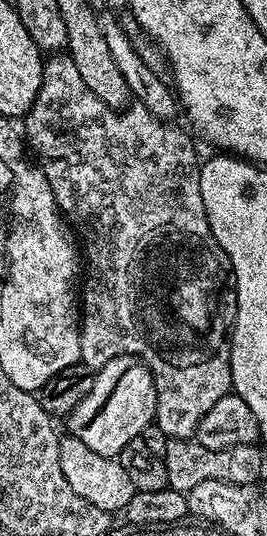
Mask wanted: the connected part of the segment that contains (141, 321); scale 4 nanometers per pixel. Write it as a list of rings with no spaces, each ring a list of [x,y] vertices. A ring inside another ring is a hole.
[[[53,55],[45,61],[45,70],[43,71],[43,79],[41,80],[41,86],[39,87],[39,95],[35,99],[35,103],[31,107],[31,111],[23,119],[23,137],[27,142],[28,148],[33,149],[37,152],[36,160],[40,162],[39,168],[42,173],[45,174],[47,180],[49,180],[49,186],[51,191],[55,195],[57,200],[57,208],[61,210],[62,214],[70,222],[71,220],[77,224],[77,229],[81,232],[80,244],[83,246],[83,261],[91,272],[97,276],[97,281],[101,285],[89,285],[84,286],[83,289],[83,316],[80,318],[79,324],[81,327],[81,360],[80,364],[87,366],[89,369],[94,371],[103,368],[107,363],[111,363],[111,359],[116,357],[122,357],[123,355],[131,355],[140,359],[144,365],[149,368],[151,375],[155,379],[155,391],[157,392],[157,416],[155,423],[160,427],[161,430],[171,439],[189,439],[196,434],[199,423],[203,419],[203,415],[207,415],[207,411],[211,411],[211,407],[215,407],[215,403],[219,403],[219,399],[223,399],[231,392],[233,388],[233,376],[231,375],[231,351],[229,350],[229,339],[231,336],[231,330],[233,328],[233,316],[237,314],[237,290],[234,282],[231,280],[231,270],[229,262],[225,256],[225,253],[219,247],[219,243],[215,239],[215,235],[211,231],[211,227],[207,223],[207,215],[205,214],[205,208],[203,207],[203,195],[199,195],[199,160],[197,161],[197,153],[193,150],[193,145],[189,142],[189,137],[185,133],[180,133],[177,129],[172,129],[172,124],[166,123],[159,120],[155,115],[151,115],[151,111],[147,111],[147,107],[143,107],[140,103],[130,104],[128,107],[118,111],[112,109],[107,103],[103,103],[103,99],[99,99],[99,95],[95,95],[91,91],[91,87],[87,87],[87,83],[83,83],[83,78],[79,75],[79,70],[75,68],[75,63],[67,55]]]

